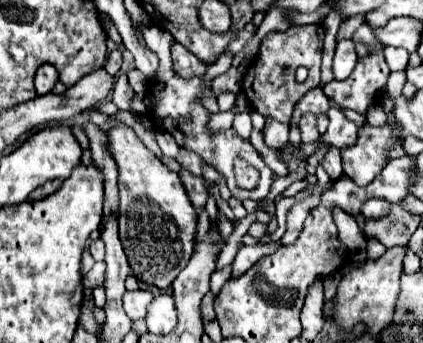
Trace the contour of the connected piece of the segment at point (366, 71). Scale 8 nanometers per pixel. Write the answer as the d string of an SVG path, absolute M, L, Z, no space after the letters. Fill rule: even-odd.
M374 52L358 60L354 72L346 80L328 82L324 86L324 92L338 106L352 108L364 114L368 104L376 98L376 92L386 86L388 74L390 74L390 68L384 60L384 54Z

